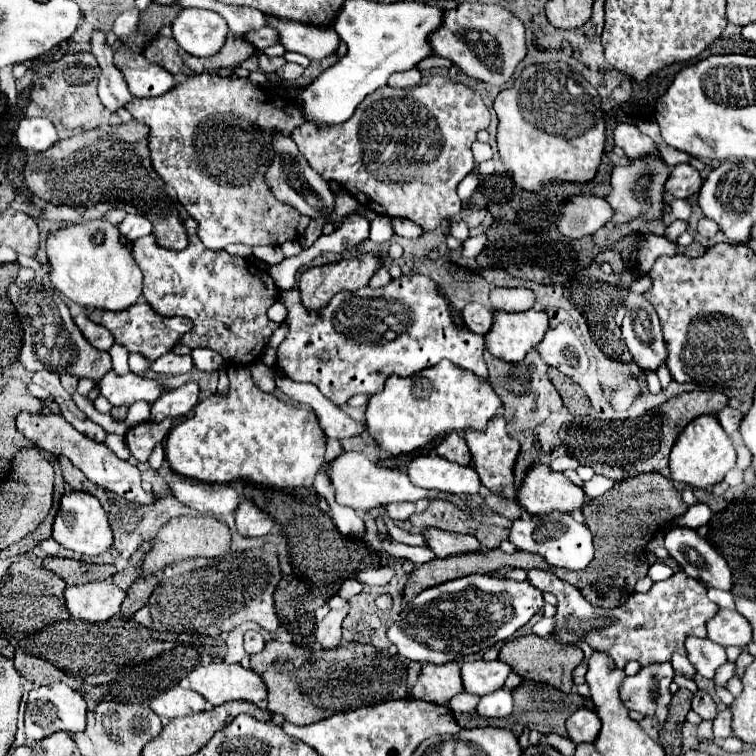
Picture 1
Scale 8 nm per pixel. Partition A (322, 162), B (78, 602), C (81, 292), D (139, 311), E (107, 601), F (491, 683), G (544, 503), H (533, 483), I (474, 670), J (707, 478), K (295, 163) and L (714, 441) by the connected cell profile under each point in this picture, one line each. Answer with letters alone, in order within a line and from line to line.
A
B E
C
D
F I
G H
J L
K

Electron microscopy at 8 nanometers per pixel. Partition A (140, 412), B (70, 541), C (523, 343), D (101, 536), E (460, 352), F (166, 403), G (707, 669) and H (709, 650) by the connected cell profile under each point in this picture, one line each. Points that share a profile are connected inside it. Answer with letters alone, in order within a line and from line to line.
A
B D
C
E
F
G H

